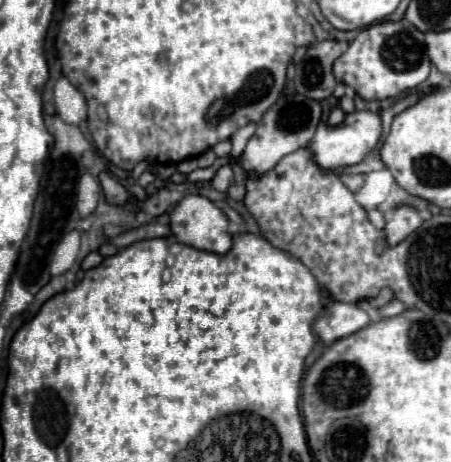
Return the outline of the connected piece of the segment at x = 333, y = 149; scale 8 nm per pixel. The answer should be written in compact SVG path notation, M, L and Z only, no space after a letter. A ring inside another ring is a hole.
M369 110L363 112L351 112L345 116L343 124L339 126L329 126L329 124L319 124L315 138L309 144L311 150L311 160L321 166L323 170L335 170L341 166L351 166L359 164L367 152L371 152L381 136L381 118Z

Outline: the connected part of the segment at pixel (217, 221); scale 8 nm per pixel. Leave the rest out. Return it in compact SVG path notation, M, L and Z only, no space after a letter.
M193 194L193 196L185 196L173 210L171 210L171 230L175 240L199 248L199 250L207 250L207 252L215 252L215 254L227 254L233 246L233 232L229 230L229 218L225 216L225 212L215 206L209 198Z

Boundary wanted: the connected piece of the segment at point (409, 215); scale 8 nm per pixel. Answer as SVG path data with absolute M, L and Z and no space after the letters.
M409 206L395 208L393 214L391 214L391 218L385 224L387 246L397 246L409 234L413 234L419 226L421 226L421 218L417 216L417 210L415 208L409 208Z

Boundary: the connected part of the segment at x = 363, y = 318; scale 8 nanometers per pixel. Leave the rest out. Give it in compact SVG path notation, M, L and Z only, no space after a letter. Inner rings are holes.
M333 302L325 308L323 316L315 322L315 334L323 340L323 344L333 344L339 338L345 338L369 324L369 314L361 310L357 304Z

